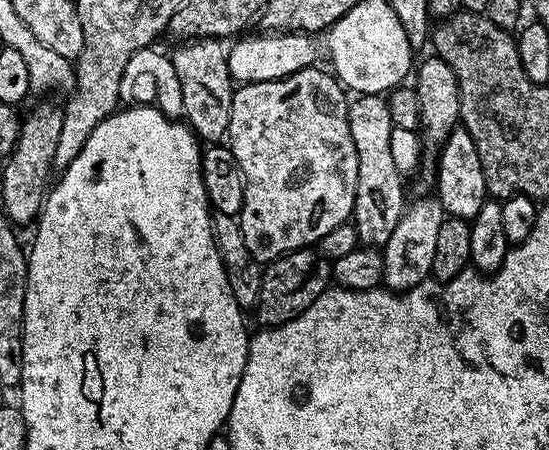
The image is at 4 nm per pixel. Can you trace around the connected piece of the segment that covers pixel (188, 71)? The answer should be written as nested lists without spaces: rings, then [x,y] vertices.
[[[199,37],[183,42],[172,54],[172,62],[176,69],[176,78],[180,81],[180,93],[182,94],[181,114],[184,113],[185,122],[191,131],[202,141],[222,141],[227,138],[230,130],[230,118],[232,117],[232,97],[236,90],[230,77],[230,70],[226,56],[228,47],[221,39],[208,39]]]

